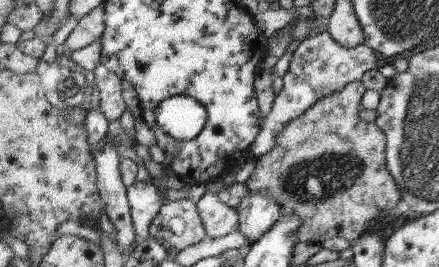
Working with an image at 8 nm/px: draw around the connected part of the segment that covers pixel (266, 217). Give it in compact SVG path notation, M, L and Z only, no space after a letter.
M250 191L245 198L235 201L239 230L256 243L281 218L278 200L267 191Z

